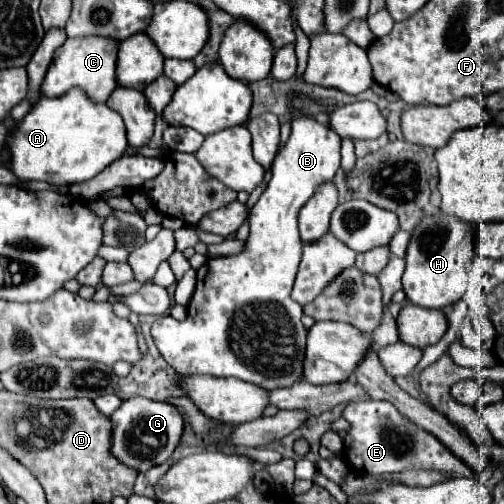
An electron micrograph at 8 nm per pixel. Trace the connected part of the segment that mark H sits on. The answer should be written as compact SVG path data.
M446 213L422 217L414 227L406 249L406 271L402 275L402 287L408 301L428 309L442 309L458 301L466 291L468 263L474 255L474 227L470 223Z

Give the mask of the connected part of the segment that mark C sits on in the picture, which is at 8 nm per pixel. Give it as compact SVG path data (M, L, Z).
M110 37L66 39L66 43L54 53L54 61L42 83L42 95L44 97L62 97L72 87L82 87L94 101L104 103L110 97L110 93L118 87L116 57L118 57L118 41L116 39L110 39Z

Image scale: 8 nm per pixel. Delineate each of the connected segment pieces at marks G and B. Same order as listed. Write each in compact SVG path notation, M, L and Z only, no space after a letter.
M132 397L122 401L122 405L110 415L112 421L112 447L110 447L110 455L118 461L122 461L126 467L134 469L134 471L148 471L150 467L162 465L164 461L170 459L170 453L176 449L180 435L184 431L184 421L182 415L178 413L178 409L170 403L158 403L158 401L150 401L144 397Z
M296 113L292 119L292 133L286 145L278 151L272 163L272 179L258 203L250 209L250 235L244 249L236 255L208 259L198 269L196 291L188 303L188 317L176 321L164 315L152 323L152 339L174 371L204 373L212 377L236 377L268 391L278 387L292 387L302 379L308 329L302 325L302 307L292 301L290 291L298 273L302 257L302 239L298 233L298 211L316 193L322 183L332 181L340 169L340 137L330 127Z

